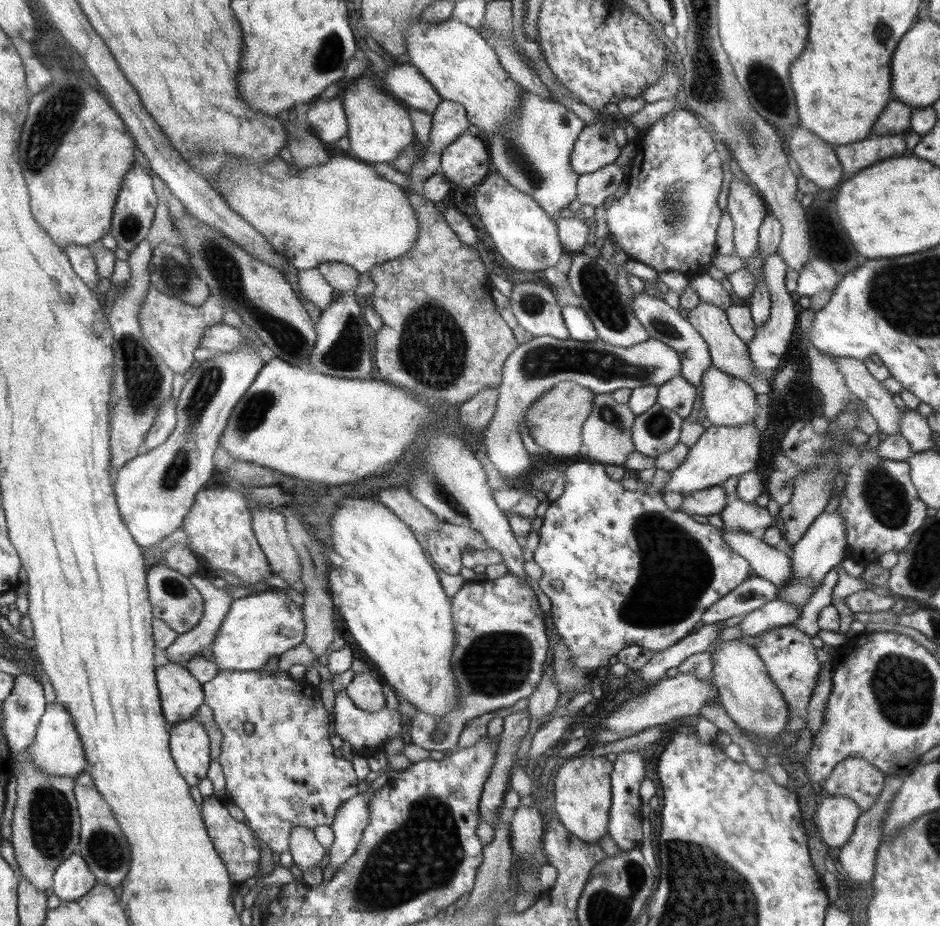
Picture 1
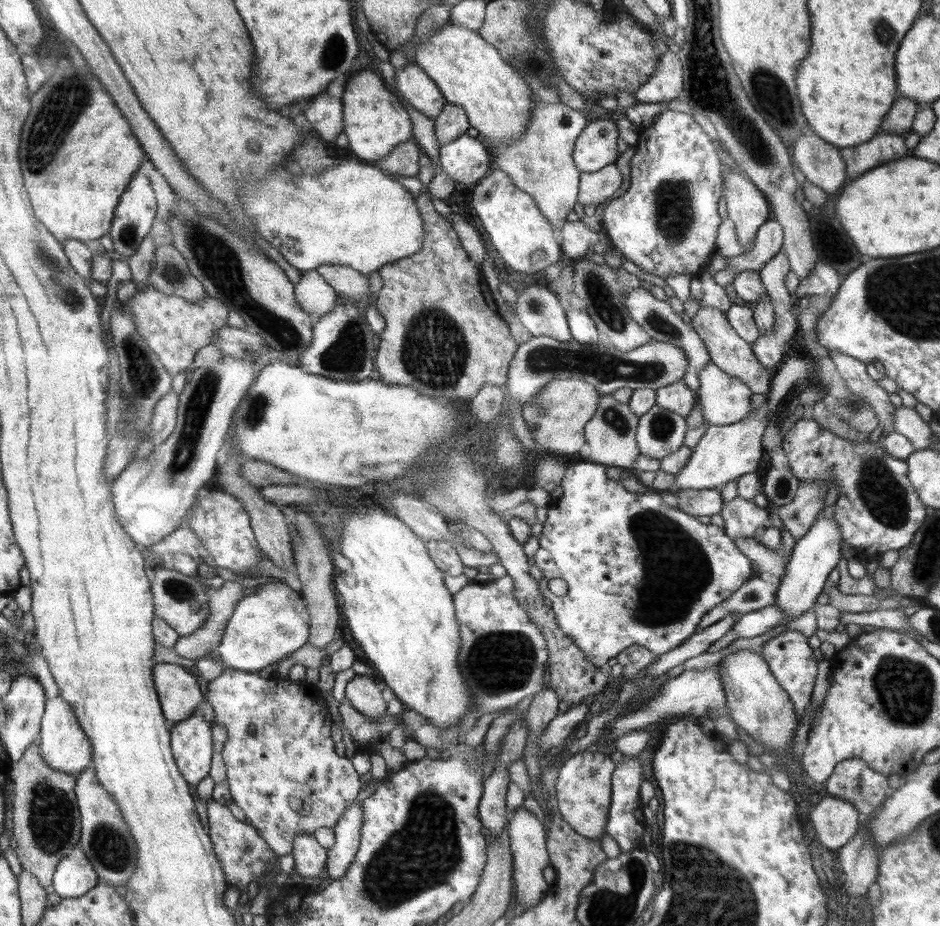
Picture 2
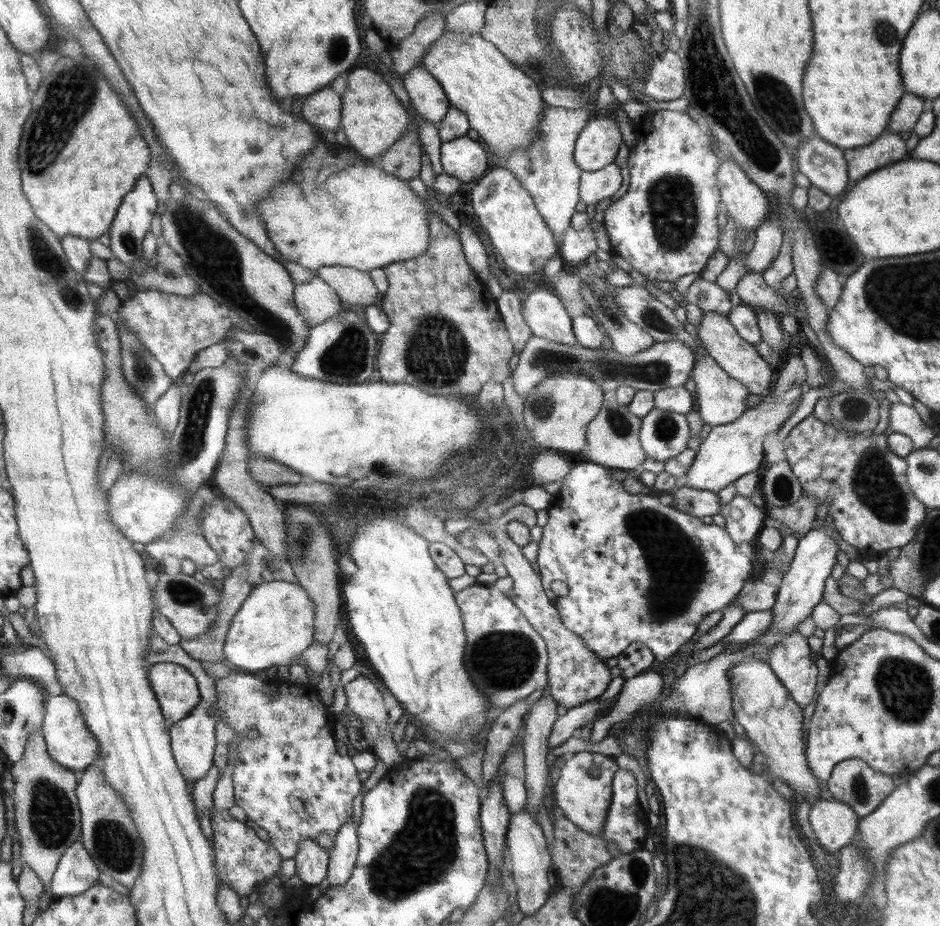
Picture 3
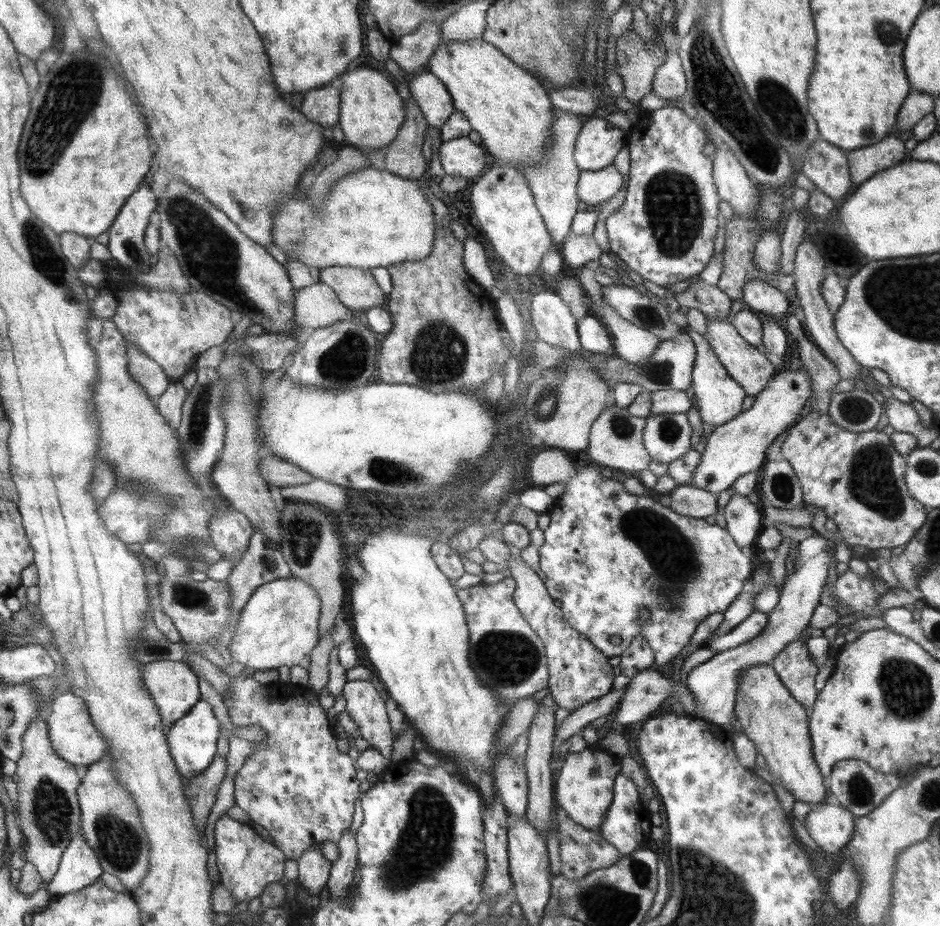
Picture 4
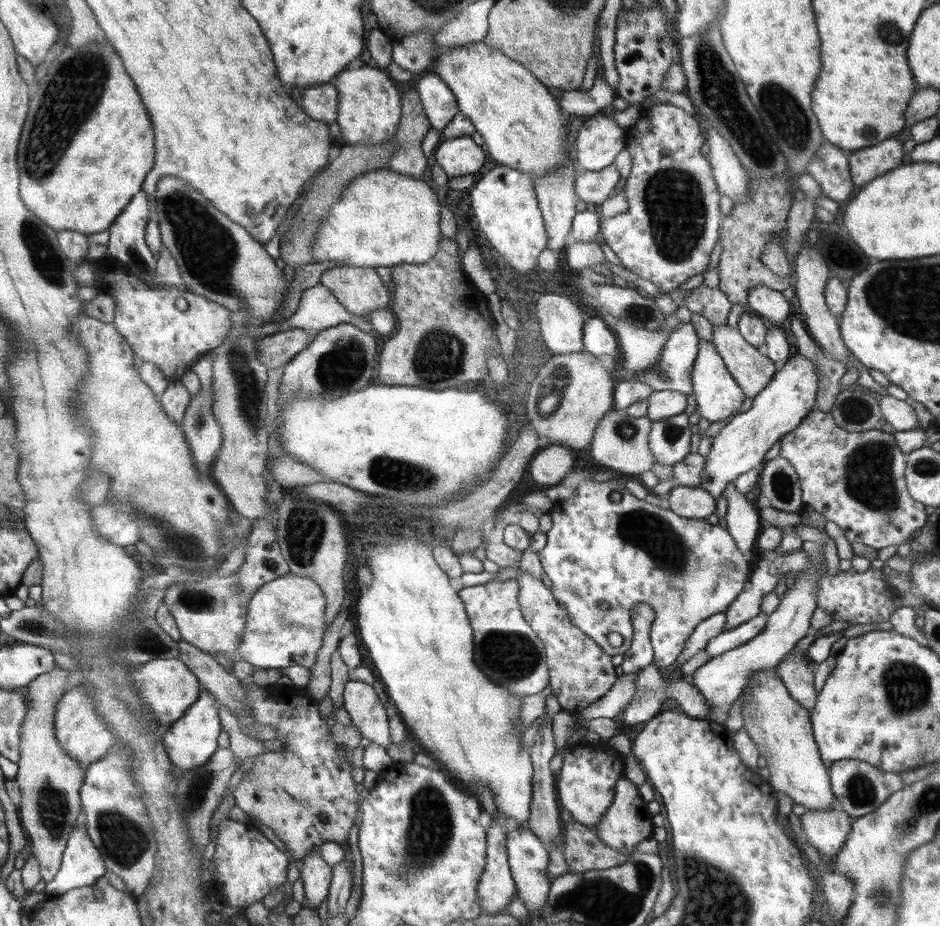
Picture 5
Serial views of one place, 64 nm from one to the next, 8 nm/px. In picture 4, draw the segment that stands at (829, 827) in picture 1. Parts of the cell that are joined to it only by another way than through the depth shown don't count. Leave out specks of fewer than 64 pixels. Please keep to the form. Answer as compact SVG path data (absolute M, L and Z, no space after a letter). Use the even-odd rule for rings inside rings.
M820 803L807 814L803 824L822 850L838 854L854 834L855 817L840 804Z

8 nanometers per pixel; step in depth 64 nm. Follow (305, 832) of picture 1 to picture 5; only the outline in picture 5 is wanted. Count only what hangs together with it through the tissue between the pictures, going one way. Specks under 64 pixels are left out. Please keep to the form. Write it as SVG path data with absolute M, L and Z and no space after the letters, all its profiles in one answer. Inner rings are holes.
M314 850L303 858L302 872L298 872L303 882L306 907L317 910L324 899L327 898L332 881L333 866L326 863L318 850Z

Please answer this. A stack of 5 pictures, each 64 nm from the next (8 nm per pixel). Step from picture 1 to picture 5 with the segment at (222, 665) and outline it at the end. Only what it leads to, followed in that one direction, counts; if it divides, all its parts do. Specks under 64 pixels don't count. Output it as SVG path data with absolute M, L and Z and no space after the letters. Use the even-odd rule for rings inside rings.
M289 573L263 584L250 599L246 625L238 642L239 658L255 669L278 668L295 664L310 669L322 647L325 634L326 598L320 586L310 578Z

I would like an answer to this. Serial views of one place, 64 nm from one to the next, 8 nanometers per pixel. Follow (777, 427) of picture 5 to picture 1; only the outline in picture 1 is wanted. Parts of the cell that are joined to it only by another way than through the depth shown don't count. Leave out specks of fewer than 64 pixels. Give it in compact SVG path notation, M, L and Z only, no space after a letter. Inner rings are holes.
M754 422L742 426L716 426L707 424L706 430L698 437L694 446L688 449L686 459L678 468L670 471L670 479L664 485L665 493L688 495L700 490L724 484L730 476L754 471L757 468L762 434Z

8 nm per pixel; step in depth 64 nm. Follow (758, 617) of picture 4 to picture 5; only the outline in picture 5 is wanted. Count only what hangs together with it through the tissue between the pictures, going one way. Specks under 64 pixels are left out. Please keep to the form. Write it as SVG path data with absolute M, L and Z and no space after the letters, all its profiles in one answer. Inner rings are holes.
M760 611L760 614L750 618L750 620L743 622L742 625L722 632L715 638L712 638L706 645L705 650L708 652L710 658L714 658L732 648L743 645L755 638L767 624L768 615Z

